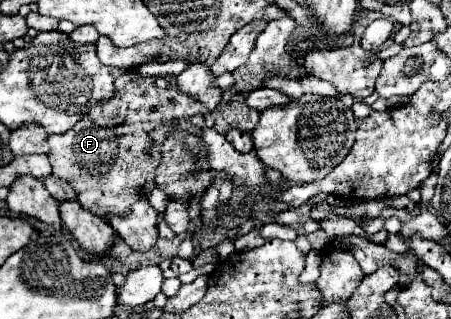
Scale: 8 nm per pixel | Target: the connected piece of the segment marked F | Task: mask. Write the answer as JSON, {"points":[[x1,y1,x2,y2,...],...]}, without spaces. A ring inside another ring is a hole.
{"points":[[126,72,116,78,112,98,98,102,94,108,90,108,90,112,68,132,48,136,48,158,52,164,52,174,74,186,78,194,76,200,82,204,82,208,88,208,98,216,126,214,126,210,130,210,136,200,148,198,150,190,156,186,154,178,160,162,160,146,166,134,174,128,188,130,204,126,214,126,214,120,210,116,210,110,202,106,202,102,190,98,178,88,158,88,154,84,154,78,144,78,138,72]]}

